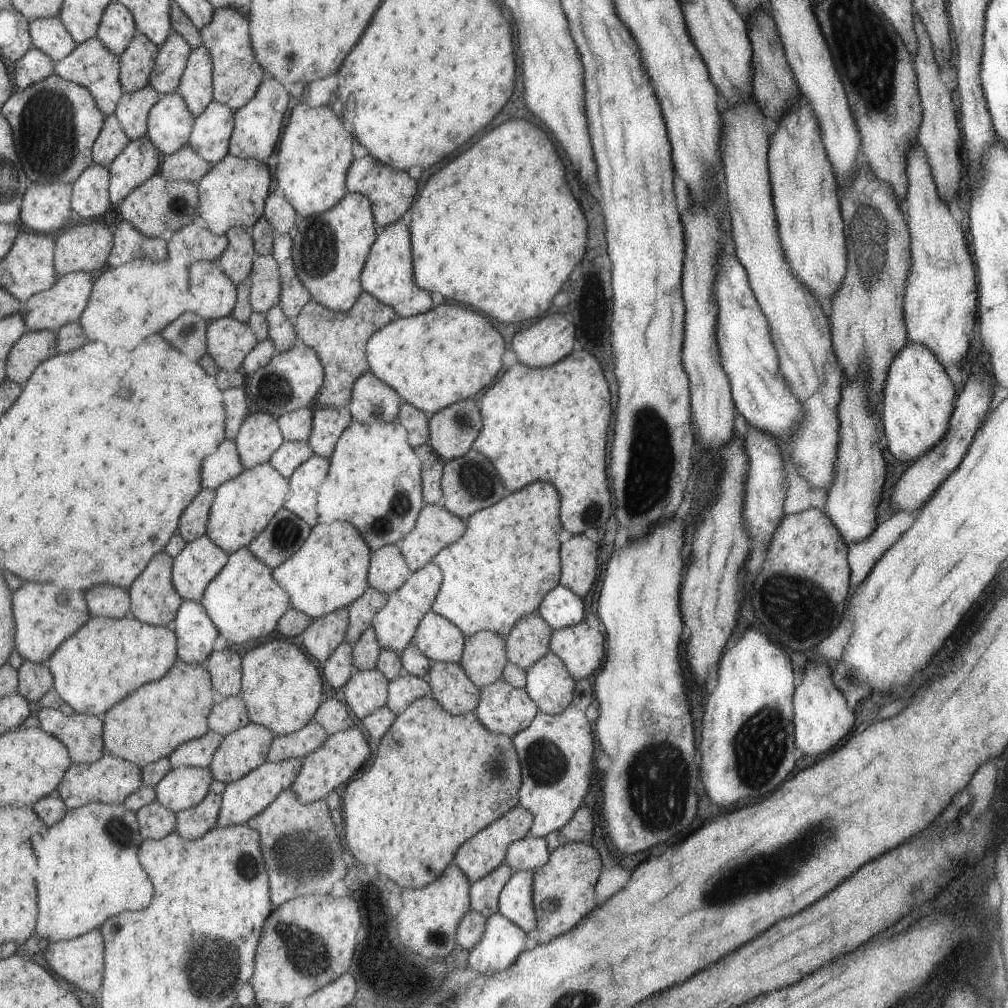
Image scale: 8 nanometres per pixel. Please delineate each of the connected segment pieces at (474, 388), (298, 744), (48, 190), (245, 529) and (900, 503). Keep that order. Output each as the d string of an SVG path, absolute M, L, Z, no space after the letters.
M441 303L423 314L398 317L374 332L365 356L369 372L377 380L392 388L401 402L411 403L429 416L486 388L501 368L503 344L501 334L475 310Z
M312 720L296 732L276 735L271 740L266 761L280 762L296 757L303 759L309 752L319 748L327 736L325 730Z
M67 183L31 184L24 192L19 219L32 231L57 232L73 216L71 197L72 185Z
M263 463L225 481L214 490L206 523L206 536L227 555L247 547L267 526L273 514L283 507L290 495L288 479L282 477L269 463Z
M979 367L972 370L964 387L958 390L960 393L956 396L956 407L949 415L949 422L941 440L925 451L923 456L919 455L919 458L901 474L899 480L894 484L895 488L890 496L892 506L897 506L897 510L913 510L915 506L921 506L935 492L935 488L941 484L941 480L945 480L945 476L949 476L957 468L963 454L967 452L967 446L971 444L971 440L978 431L979 424L985 420L988 414L987 410L991 404L995 383L987 368Z

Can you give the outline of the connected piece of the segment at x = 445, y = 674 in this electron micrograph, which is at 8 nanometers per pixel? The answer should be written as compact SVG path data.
M433 661L429 668L432 698L451 715L474 712L479 689L467 678L459 663Z

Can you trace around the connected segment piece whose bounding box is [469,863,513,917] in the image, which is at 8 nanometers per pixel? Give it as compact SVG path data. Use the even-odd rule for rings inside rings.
M507 864L498 865L483 878L469 884L469 908L483 917L498 913L498 895L512 874Z

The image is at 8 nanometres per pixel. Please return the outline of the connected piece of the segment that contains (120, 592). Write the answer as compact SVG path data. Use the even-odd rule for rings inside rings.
M103 583L89 588L84 598L88 612L93 616L110 619L128 616L130 600L127 589Z

